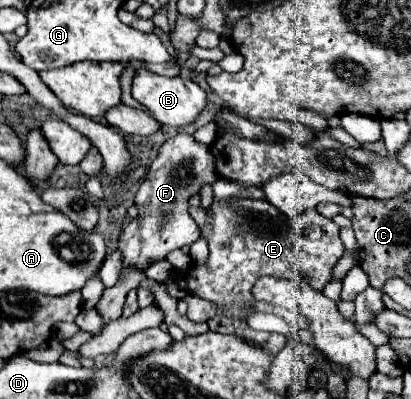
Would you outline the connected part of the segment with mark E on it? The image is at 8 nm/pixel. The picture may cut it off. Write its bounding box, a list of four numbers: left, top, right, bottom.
[184,200,344,320]

